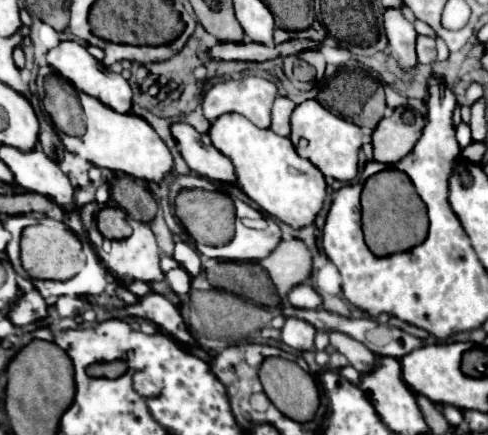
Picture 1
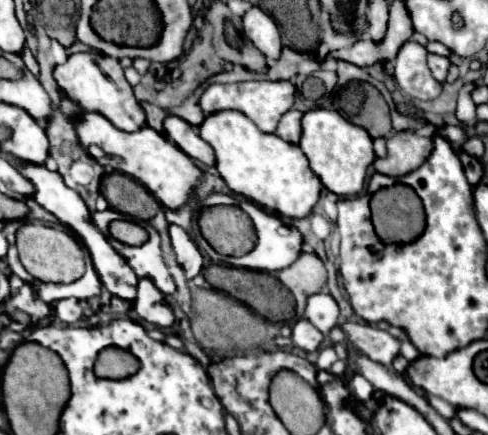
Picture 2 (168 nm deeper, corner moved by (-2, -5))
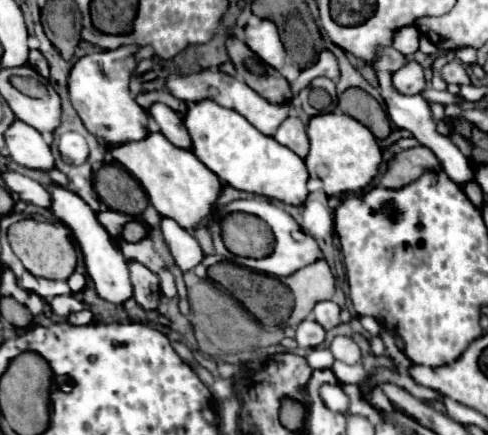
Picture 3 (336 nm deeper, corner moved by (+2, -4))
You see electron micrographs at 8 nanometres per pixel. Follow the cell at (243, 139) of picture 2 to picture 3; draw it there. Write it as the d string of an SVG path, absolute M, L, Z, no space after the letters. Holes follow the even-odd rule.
M203 99L187 109L183 123L191 135L191 151L223 183L247 193L279 199L289 205L301 205L307 199L309 173L303 159L299 159L291 149L279 145L273 137L259 133L237 111L225 109L213 99Z

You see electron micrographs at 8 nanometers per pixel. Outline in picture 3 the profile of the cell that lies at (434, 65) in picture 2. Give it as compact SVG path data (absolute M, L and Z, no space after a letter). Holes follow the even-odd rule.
M451 61L441 69L441 77L445 83L457 83L457 85L471 85L471 77L467 75L467 69L459 61Z

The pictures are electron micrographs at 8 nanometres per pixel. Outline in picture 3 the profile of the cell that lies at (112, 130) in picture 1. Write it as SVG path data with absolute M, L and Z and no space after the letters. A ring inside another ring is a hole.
M151 133L143 141L109 147L109 151L113 153L115 161L119 161L133 177L137 177L149 197L149 203L161 217L175 219L181 227L193 231L213 213L213 205L221 195L223 183L189 149L175 147L161 133Z

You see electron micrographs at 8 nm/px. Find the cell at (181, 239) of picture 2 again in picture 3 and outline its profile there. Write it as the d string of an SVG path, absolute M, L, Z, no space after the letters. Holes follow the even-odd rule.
M163 219L161 231L163 231L165 243L167 243L175 263L181 267L181 271L189 271L201 263L201 259L205 257L203 249L189 231L179 227L173 219Z

